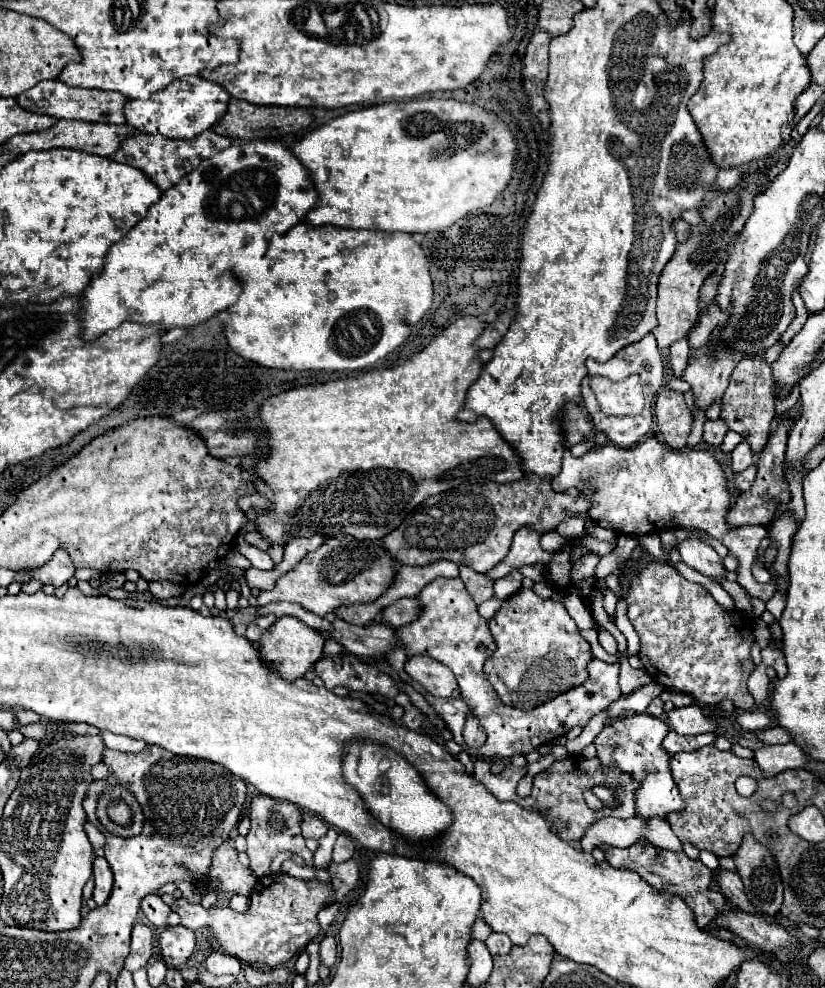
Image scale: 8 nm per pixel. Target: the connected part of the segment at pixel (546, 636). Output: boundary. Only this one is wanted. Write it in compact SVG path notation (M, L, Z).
M520 588L516 594L502 600L496 616L488 620L488 628L494 636L496 650L488 658L484 672L490 676L506 706L532 710L586 682L591 646L578 634L578 626L562 602L544 600L532 590Z

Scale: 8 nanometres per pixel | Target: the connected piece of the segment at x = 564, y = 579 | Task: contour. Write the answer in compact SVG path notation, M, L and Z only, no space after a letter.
M578 538L568 540L548 564L544 564L546 582L560 594L576 592L584 604L592 604L596 564L600 556L584 548Z

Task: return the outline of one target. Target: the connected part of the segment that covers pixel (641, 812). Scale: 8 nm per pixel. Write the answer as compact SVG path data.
M634 714L626 718L618 718L612 724L604 726L604 730L594 738L598 748L598 758L606 766L618 766L634 780L640 780L642 786L636 792L636 808L638 816L660 816L668 818L670 812L682 810L680 792L670 774L670 754L662 750L662 740L668 734L668 724L648 714Z

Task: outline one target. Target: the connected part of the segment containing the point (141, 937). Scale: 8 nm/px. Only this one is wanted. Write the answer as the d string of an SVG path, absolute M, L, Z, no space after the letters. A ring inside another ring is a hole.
M134 924L132 948L130 948L130 954L126 958L124 968L130 972L140 970L148 964L150 956L152 956L152 930L146 924Z

